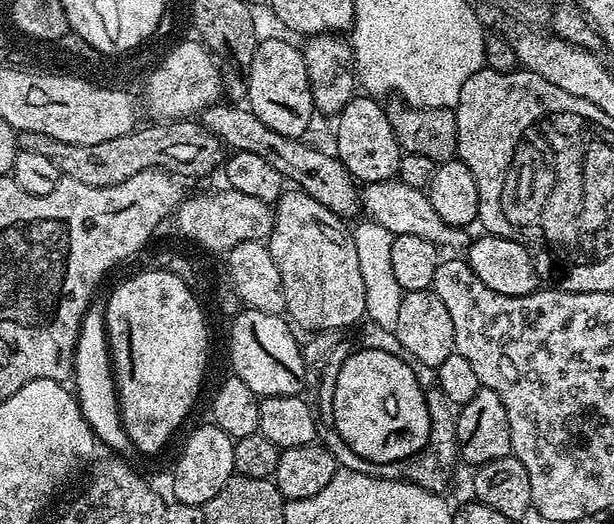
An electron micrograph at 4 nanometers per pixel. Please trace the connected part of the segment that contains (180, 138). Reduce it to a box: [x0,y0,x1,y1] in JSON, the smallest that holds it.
[17,120,223,186]

